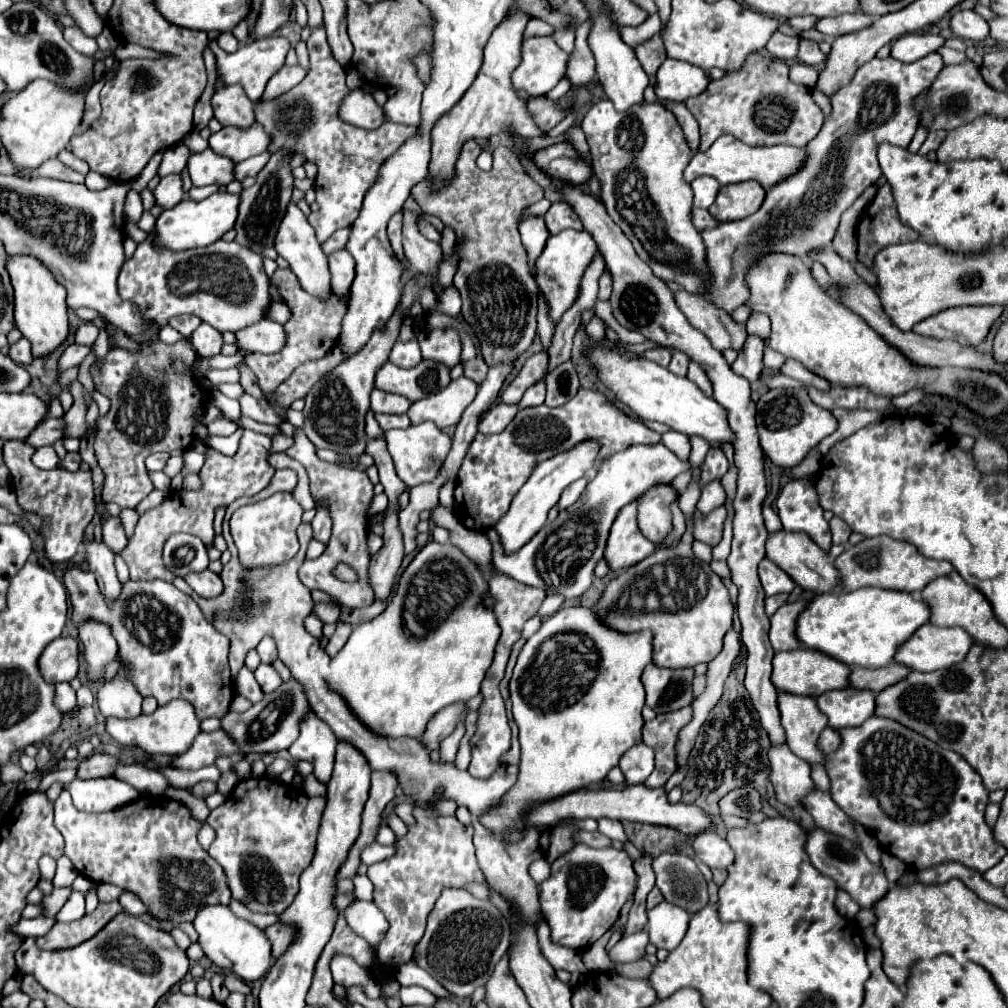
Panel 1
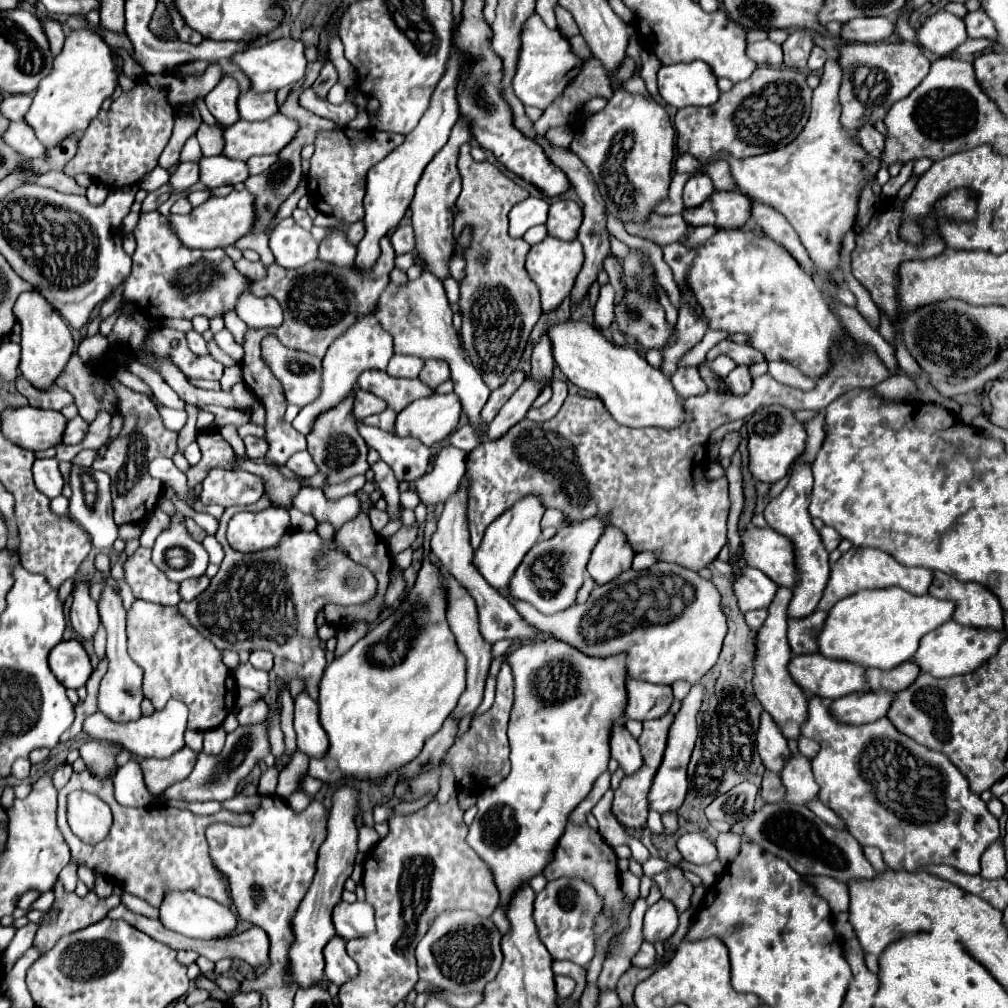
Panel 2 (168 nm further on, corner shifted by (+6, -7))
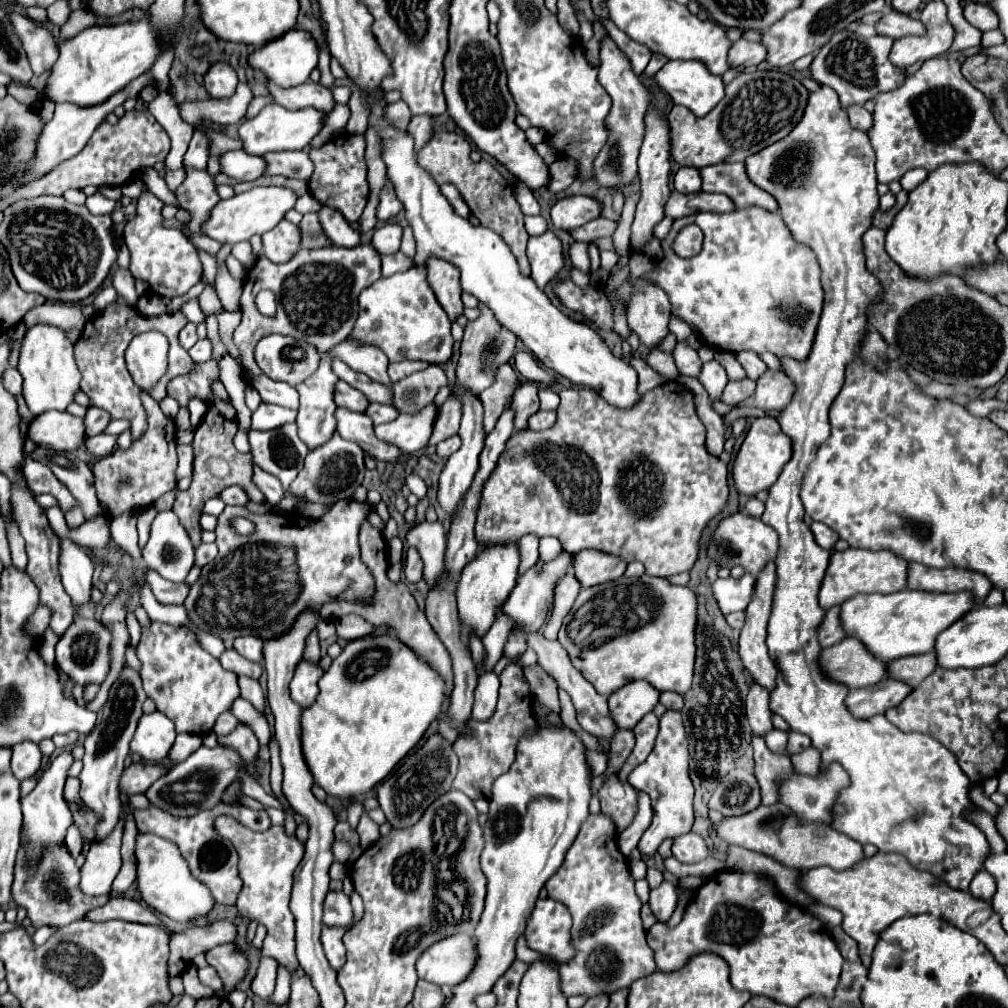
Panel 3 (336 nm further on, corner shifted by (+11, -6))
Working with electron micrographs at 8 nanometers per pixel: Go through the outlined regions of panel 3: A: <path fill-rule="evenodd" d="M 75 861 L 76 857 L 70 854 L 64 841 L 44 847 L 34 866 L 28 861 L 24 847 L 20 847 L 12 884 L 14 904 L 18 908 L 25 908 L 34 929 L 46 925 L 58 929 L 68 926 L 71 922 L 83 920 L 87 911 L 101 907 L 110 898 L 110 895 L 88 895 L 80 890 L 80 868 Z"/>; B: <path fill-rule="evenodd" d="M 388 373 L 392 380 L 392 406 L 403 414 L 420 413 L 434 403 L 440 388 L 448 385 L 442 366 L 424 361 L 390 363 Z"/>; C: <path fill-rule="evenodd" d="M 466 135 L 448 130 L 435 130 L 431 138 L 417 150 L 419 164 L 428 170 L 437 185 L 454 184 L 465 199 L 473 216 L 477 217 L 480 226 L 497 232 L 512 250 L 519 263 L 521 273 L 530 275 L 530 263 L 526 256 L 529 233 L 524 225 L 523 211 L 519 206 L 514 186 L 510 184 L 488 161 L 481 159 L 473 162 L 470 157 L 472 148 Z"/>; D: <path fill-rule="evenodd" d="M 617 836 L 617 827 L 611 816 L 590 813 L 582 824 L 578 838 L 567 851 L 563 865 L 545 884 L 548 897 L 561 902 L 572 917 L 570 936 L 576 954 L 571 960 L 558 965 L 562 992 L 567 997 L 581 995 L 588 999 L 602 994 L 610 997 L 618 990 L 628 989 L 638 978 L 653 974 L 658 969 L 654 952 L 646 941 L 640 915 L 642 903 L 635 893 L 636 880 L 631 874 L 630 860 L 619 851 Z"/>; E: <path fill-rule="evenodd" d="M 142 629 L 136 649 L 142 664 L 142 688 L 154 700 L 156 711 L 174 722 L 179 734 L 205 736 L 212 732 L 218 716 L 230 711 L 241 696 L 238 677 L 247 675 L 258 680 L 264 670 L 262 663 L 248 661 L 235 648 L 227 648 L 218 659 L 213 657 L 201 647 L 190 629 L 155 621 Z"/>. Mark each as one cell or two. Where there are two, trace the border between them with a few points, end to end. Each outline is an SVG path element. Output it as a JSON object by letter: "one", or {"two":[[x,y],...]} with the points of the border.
{"A":"one","B":{"two":[[429,365],[410,374],[392,383]]},"C":"one","D":"one","E":{"two":[[218,658],[219,663],[225,669],[229,669],[238,676]]}}

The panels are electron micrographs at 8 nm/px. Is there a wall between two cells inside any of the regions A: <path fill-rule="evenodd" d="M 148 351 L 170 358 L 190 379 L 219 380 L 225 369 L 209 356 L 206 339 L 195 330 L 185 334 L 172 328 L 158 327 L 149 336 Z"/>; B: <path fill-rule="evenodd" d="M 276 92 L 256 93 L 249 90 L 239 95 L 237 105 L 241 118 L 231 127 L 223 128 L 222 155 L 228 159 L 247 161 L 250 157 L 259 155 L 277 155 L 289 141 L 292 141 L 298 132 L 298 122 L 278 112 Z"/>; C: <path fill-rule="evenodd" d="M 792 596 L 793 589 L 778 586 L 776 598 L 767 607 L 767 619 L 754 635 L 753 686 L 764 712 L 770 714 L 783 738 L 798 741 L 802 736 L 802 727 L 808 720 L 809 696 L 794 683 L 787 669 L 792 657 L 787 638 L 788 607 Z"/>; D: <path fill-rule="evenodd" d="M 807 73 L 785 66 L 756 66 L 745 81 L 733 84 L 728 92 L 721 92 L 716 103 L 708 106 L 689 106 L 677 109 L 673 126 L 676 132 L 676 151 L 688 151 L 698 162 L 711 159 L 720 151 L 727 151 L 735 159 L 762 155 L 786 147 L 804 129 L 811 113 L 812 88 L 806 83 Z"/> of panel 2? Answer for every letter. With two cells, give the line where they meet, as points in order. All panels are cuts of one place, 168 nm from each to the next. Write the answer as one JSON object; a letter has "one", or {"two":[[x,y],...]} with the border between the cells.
{"A":{"two":[[185,334],[186,344],[192,351],[199,355],[208,356]]},"B":{"two":[[277,112],[268,118],[257,121],[241,118]]},"C":"one","D":"one"}

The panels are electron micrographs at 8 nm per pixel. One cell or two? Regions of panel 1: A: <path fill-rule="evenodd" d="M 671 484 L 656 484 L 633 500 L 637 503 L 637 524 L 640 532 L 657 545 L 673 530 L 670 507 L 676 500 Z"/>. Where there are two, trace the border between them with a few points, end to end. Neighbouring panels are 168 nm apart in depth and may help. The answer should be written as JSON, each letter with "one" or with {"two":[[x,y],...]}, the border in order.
{"A":"one"}

